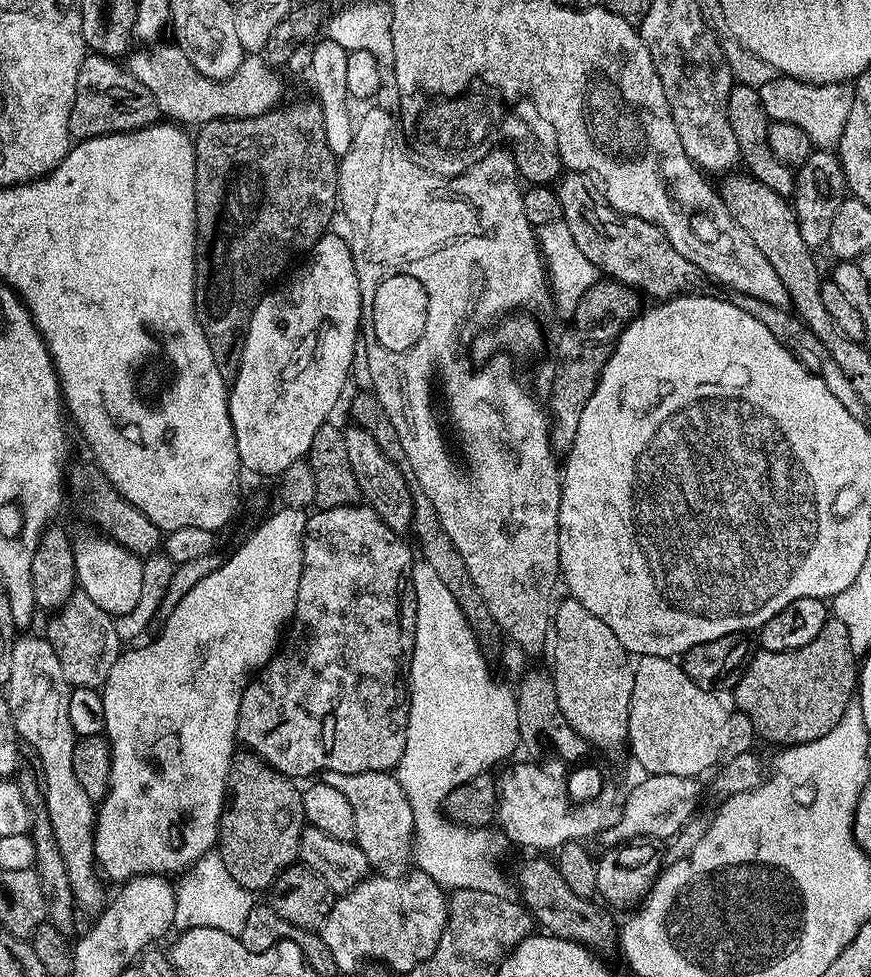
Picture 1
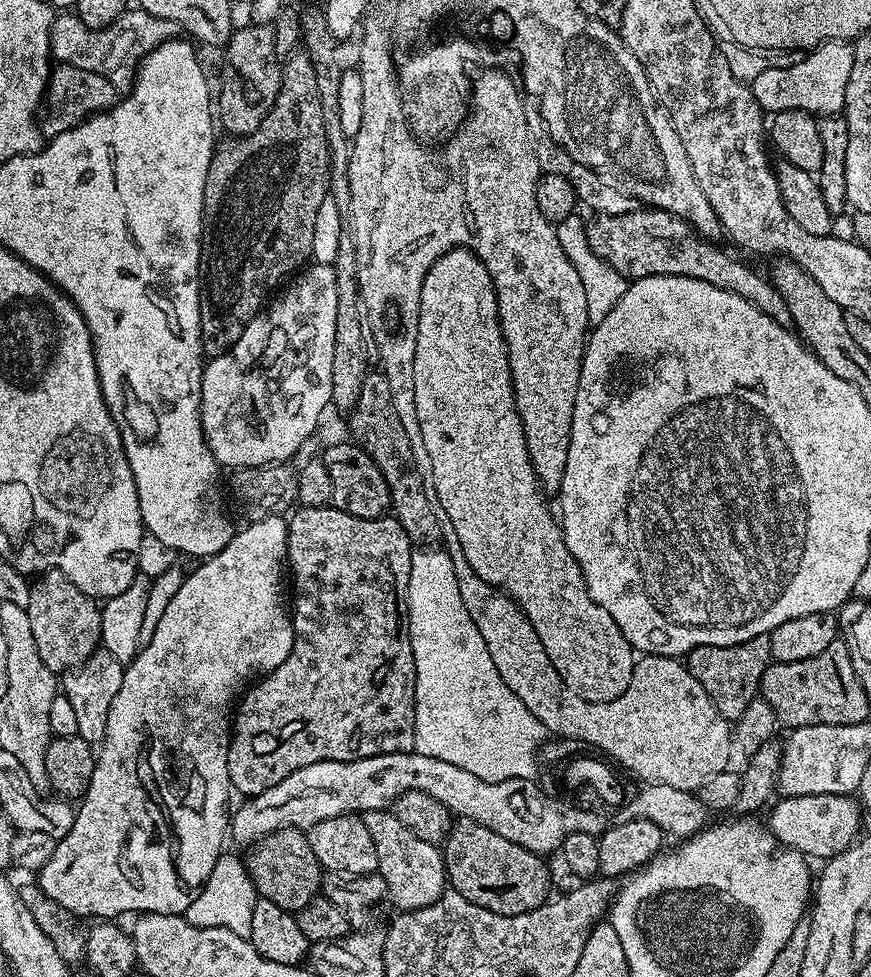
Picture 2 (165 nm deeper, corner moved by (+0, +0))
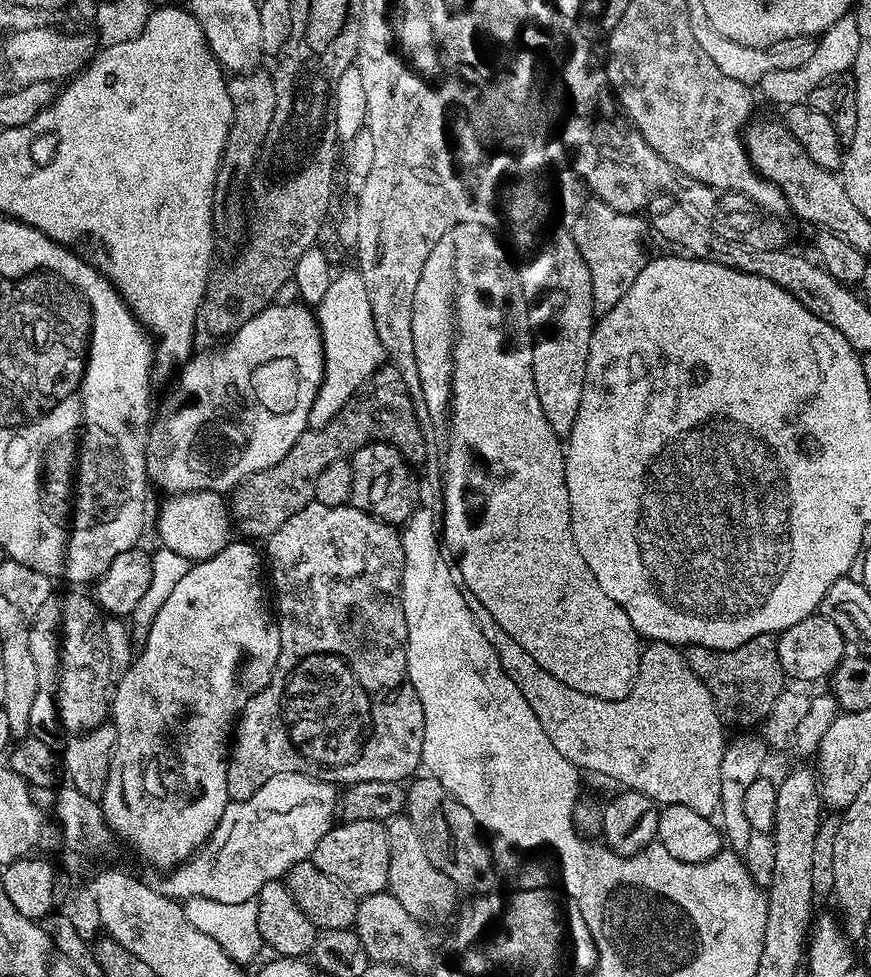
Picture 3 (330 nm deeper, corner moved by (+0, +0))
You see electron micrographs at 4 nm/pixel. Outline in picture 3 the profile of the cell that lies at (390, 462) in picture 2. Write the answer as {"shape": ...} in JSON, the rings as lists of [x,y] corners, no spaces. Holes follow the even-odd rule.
{"shape":[[[381,366],[326,426],[309,427],[298,442],[286,450],[286,455],[274,462],[274,466],[258,470],[258,474],[250,474],[236,485],[230,496],[230,515],[235,531],[260,538],[274,534],[286,518],[294,518],[298,510],[310,503],[310,485],[330,462],[348,460],[367,444],[394,446],[409,464],[419,466],[428,456],[428,444],[424,441],[425,425],[422,420],[420,425],[416,416],[419,416],[418,409],[406,390],[406,382],[402,382],[402,374],[391,366]]]}

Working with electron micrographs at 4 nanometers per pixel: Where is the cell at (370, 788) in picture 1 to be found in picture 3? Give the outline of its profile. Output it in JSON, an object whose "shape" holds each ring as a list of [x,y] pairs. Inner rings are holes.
{"shape":[[[406,814],[391,816],[384,824],[386,842],[390,844],[390,874],[388,875],[387,891],[391,892],[398,902],[402,902],[406,914],[419,920],[425,926],[431,926],[435,920],[444,920],[457,911],[456,896],[458,890],[442,870],[438,870],[426,858],[426,849],[418,839],[418,833]]]}

